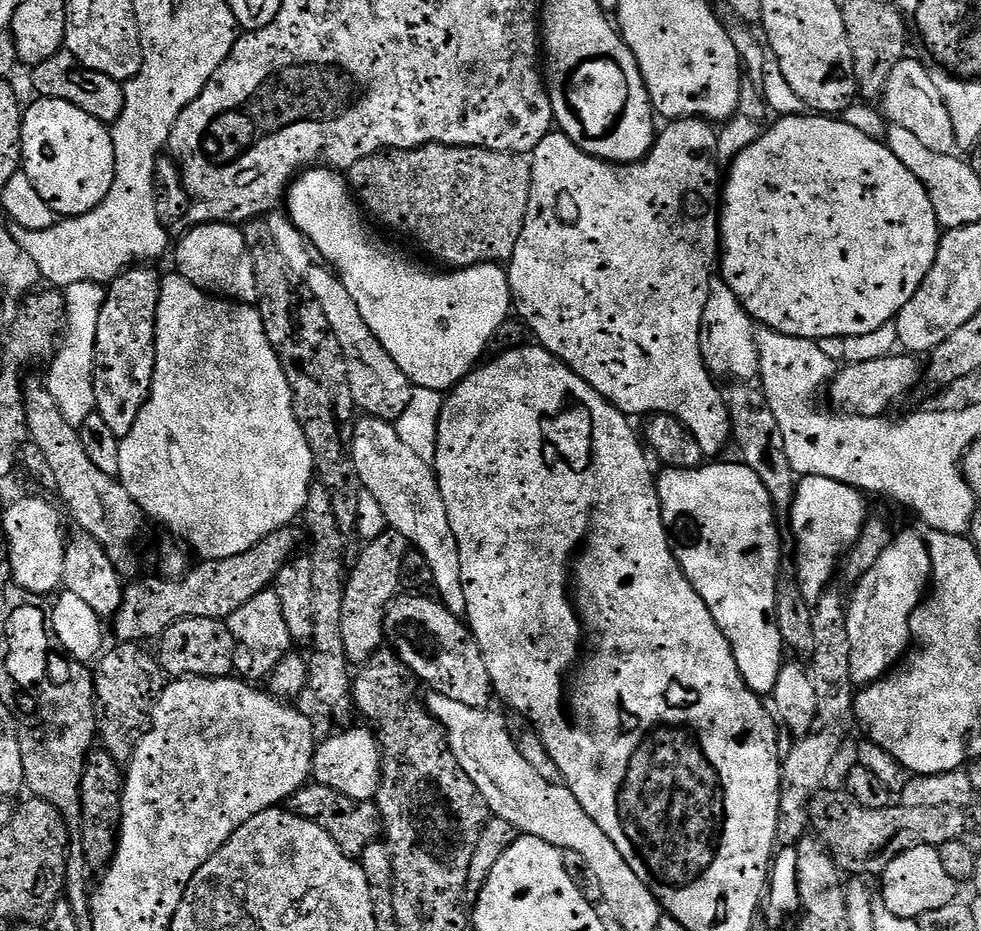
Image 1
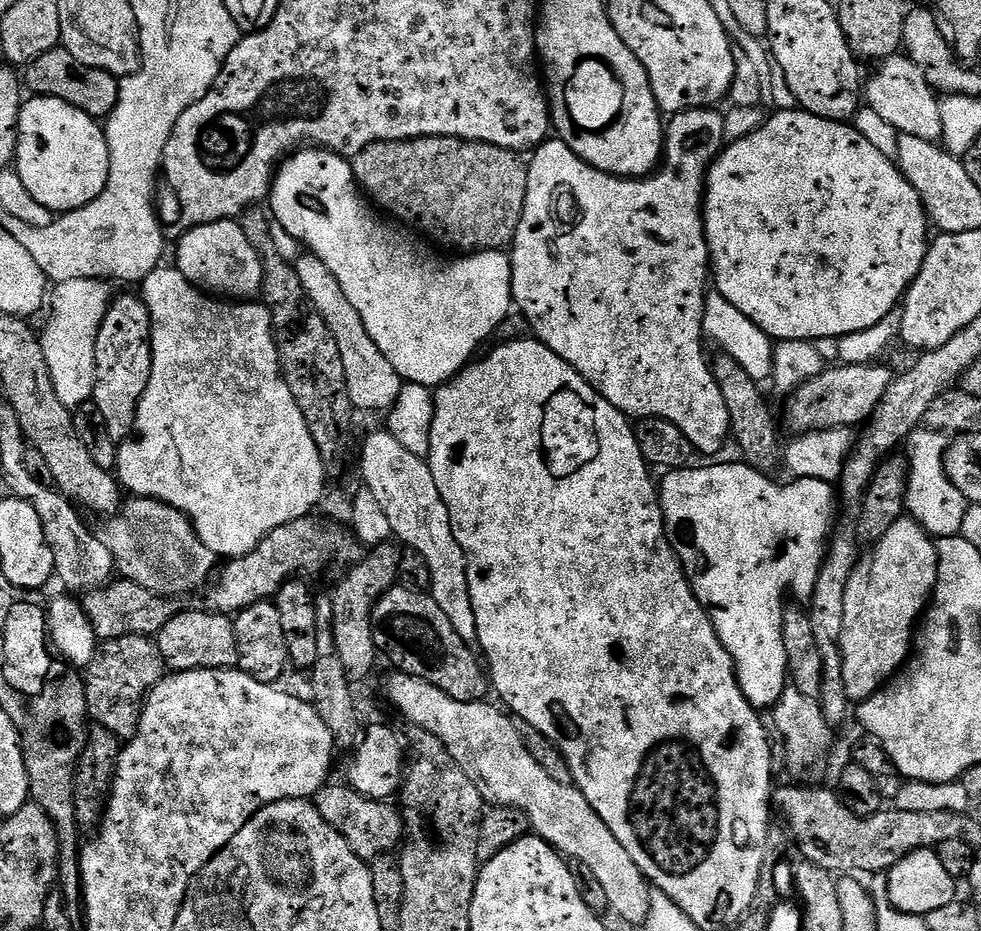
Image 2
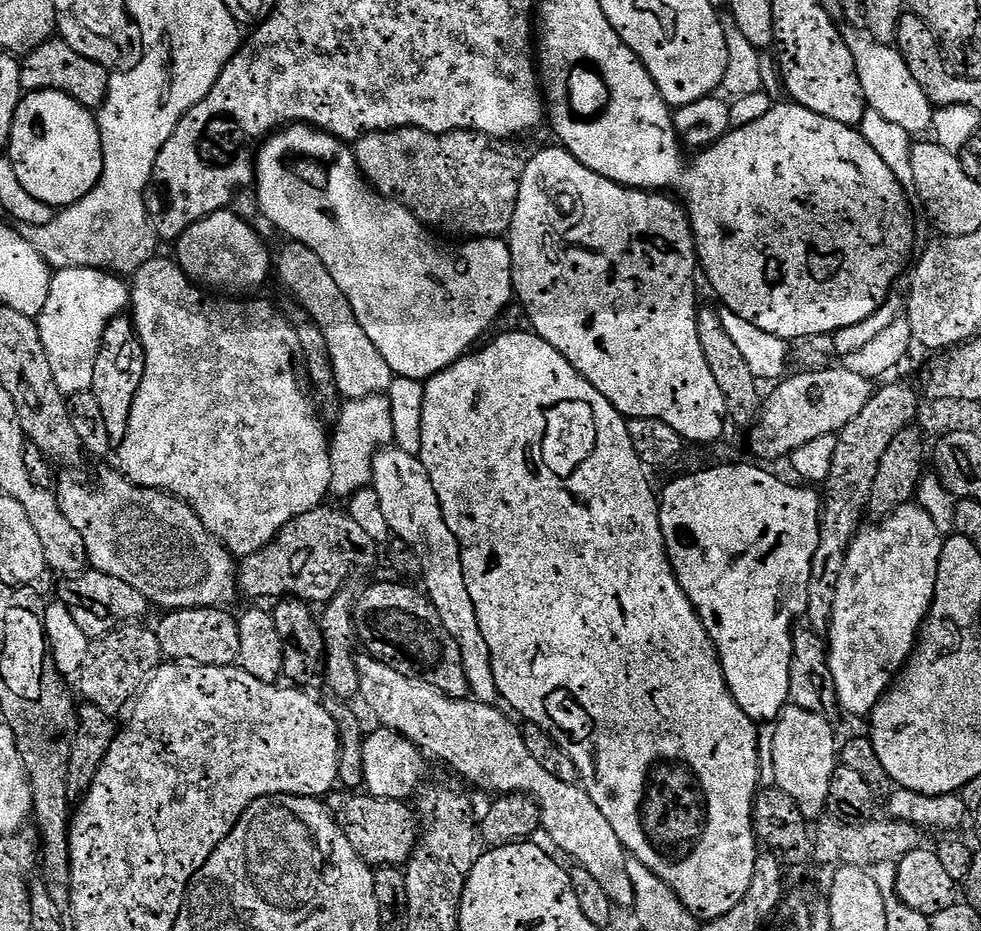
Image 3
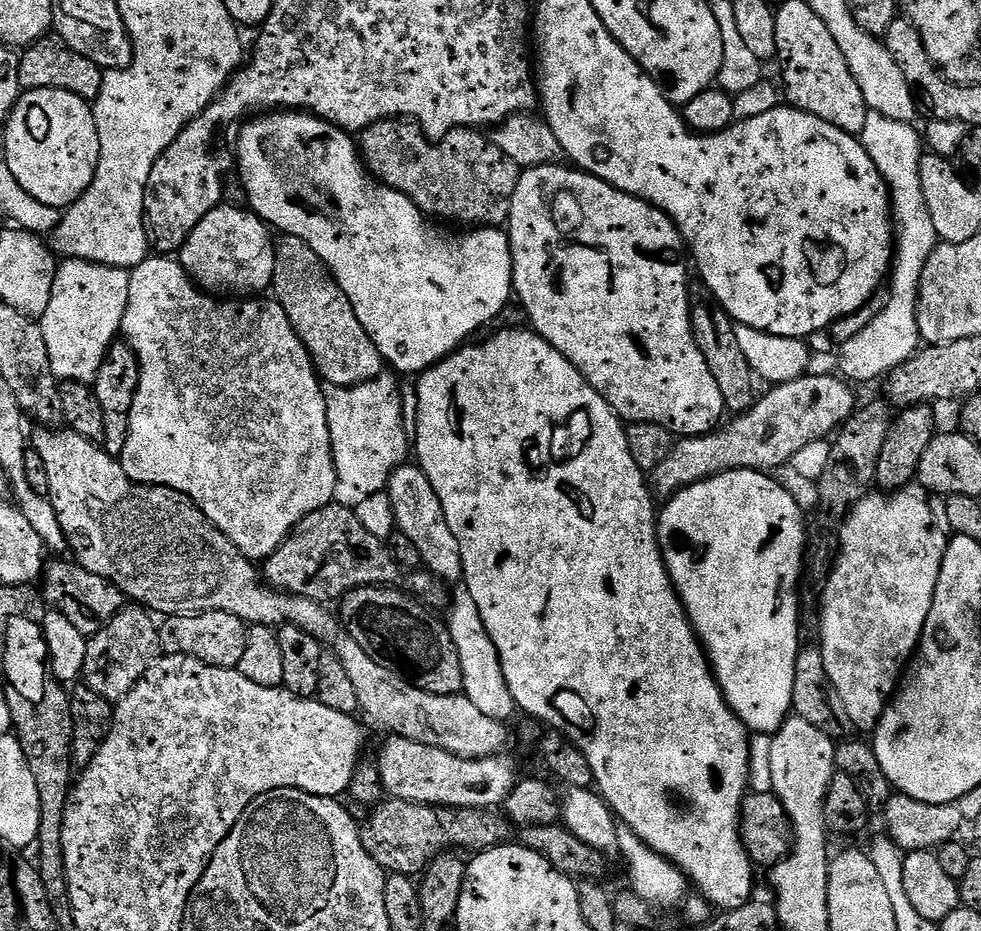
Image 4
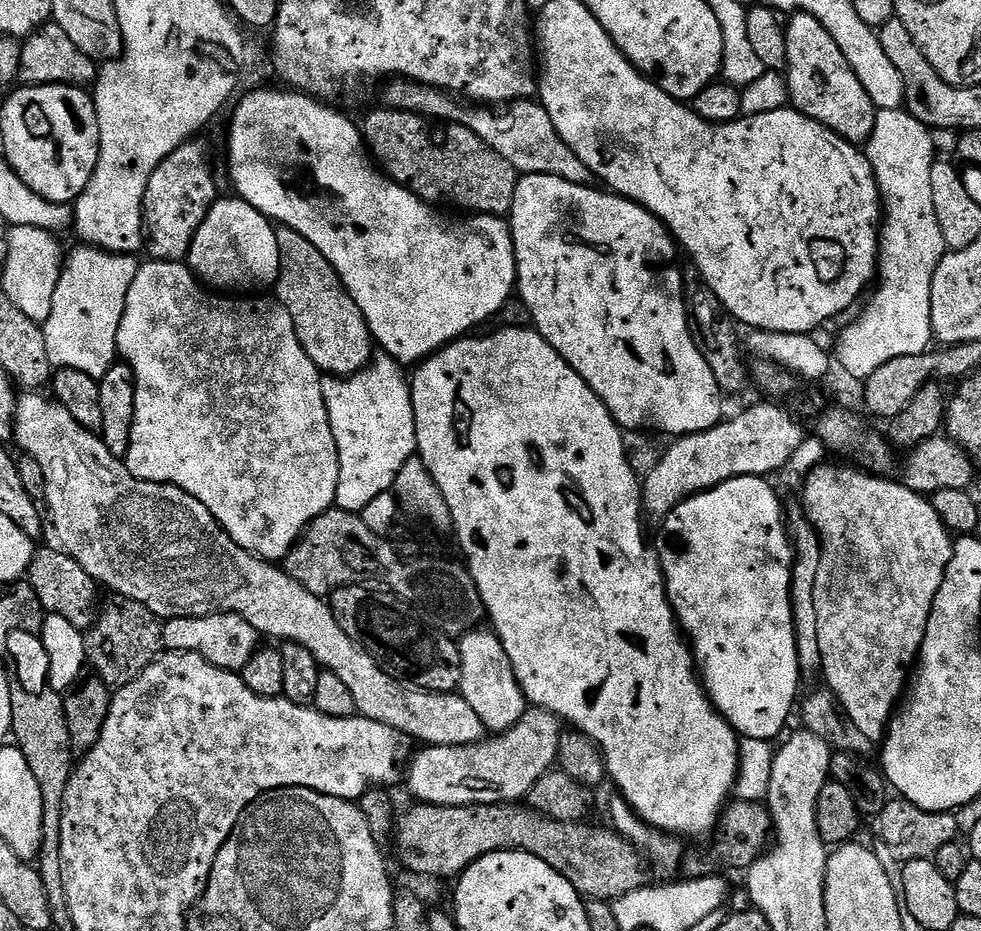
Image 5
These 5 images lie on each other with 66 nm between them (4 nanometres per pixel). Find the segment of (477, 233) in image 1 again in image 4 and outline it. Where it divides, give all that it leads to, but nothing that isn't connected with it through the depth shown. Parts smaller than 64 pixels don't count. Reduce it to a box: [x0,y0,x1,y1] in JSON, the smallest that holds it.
[358,119,520,226]

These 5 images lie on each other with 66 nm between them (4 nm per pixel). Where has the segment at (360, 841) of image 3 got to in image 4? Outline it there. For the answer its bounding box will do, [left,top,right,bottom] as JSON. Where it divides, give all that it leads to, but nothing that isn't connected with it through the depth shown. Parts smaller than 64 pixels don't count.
[360,798,513,877]

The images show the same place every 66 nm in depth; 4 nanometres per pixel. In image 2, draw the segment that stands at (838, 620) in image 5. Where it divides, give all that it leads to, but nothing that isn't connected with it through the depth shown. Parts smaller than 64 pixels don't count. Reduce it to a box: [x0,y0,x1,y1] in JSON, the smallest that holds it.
[840,518,938,701]

